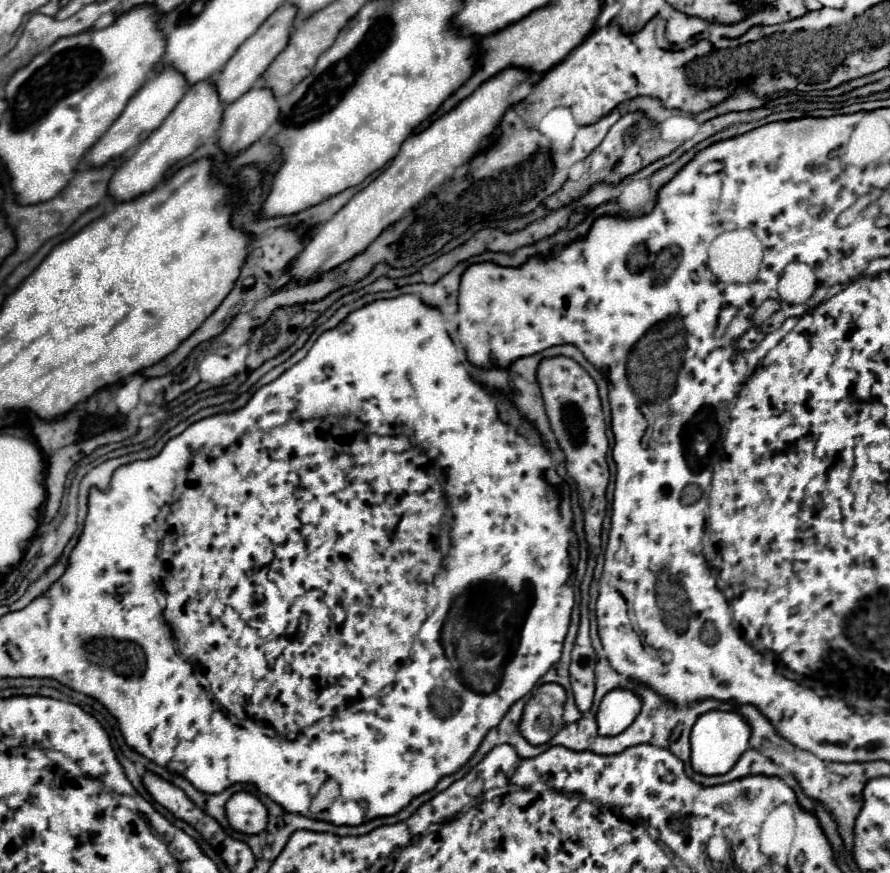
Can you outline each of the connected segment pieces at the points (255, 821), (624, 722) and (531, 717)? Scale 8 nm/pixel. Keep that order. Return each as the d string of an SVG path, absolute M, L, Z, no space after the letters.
M237 792L229 798L227 820L233 830L243 834L259 834L267 826L267 808L249 792Z
M611 690L599 704L597 724L601 736L617 736L627 730L641 712L641 700L631 690Z
M541 684L525 704L519 724L523 738L529 744L545 744L563 726L563 704L567 696L559 684Z

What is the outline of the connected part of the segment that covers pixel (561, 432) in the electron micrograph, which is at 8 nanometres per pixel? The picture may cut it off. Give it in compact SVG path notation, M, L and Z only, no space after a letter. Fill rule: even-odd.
M567 356L543 358L537 368L537 382L545 400L545 410L551 422L551 430L559 442L559 448L565 452L567 472L579 486L581 508L585 516L585 534L591 548L601 546L601 524L607 508L605 490L609 484L609 466L605 460L609 442L605 436L605 422L601 400L597 394L597 384L591 376Z

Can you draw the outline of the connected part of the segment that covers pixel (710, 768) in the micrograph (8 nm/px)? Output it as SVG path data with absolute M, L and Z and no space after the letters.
M709 710L697 718L691 730L691 766L699 774L725 774L749 748L751 728L747 720L733 710Z

